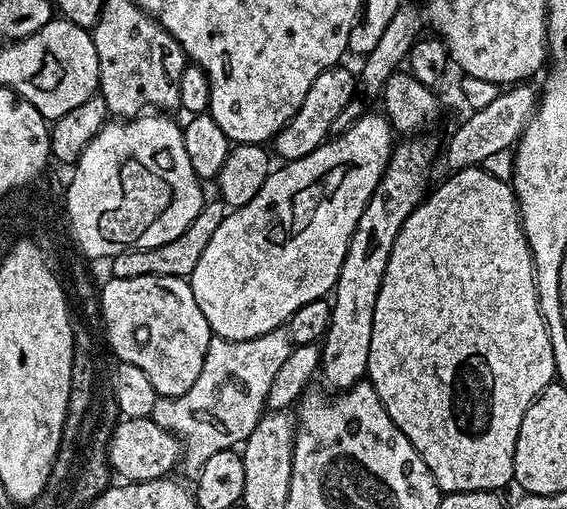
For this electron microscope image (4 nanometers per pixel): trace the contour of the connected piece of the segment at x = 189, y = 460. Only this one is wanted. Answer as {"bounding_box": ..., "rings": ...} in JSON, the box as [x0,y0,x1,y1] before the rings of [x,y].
{"bounding_box":[152,328,294,472],"rings":[[[280,328],[267,332],[265,335],[255,336],[254,339],[235,340],[213,337],[209,341],[207,356],[203,360],[203,372],[199,372],[199,380],[183,392],[183,396],[174,398],[158,397],[155,400],[155,408],[152,412],[152,419],[159,428],[168,430],[169,433],[177,435],[183,443],[183,466],[190,472],[196,472],[207,464],[215,452],[232,450],[240,447],[255,432],[255,424],[261,419],[266,409],[268,392],[271,384],[282,367],[285,359],[292,352],[294,345],[289,341],[288,329]]]}

